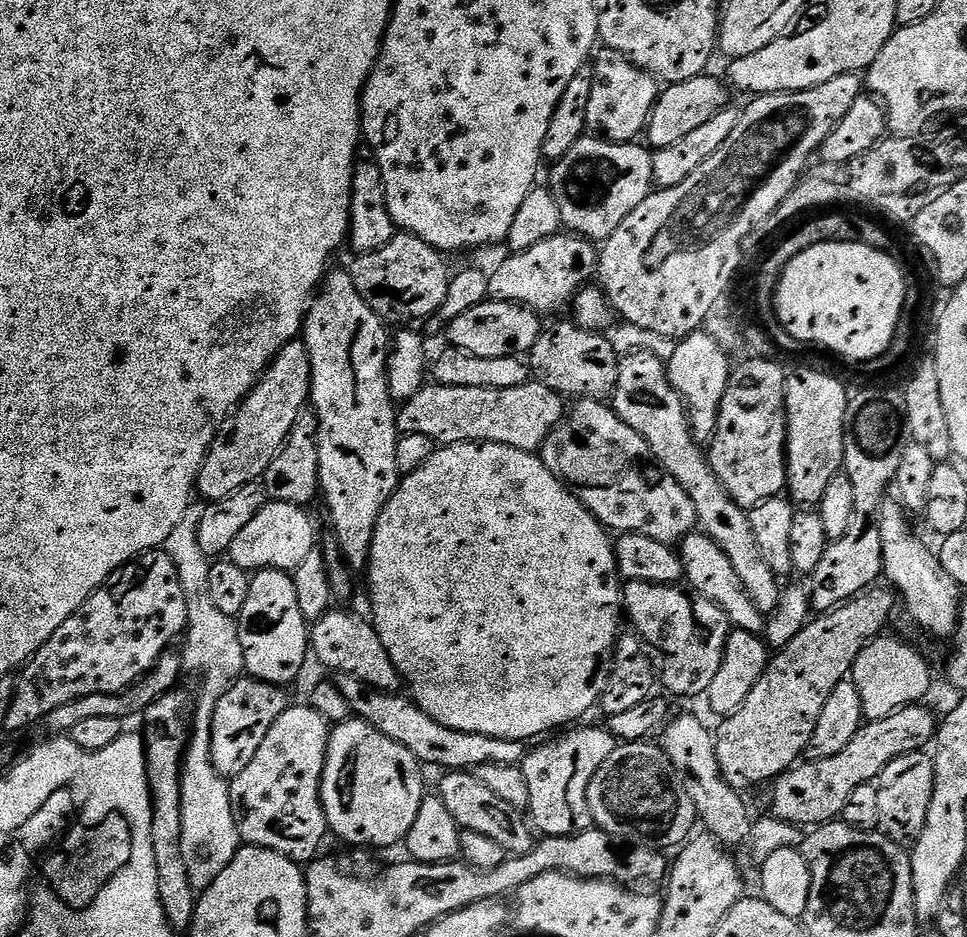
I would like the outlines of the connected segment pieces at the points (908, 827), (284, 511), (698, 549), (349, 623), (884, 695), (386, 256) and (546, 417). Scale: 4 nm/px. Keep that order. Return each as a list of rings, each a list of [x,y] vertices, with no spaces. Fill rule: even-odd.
[[[927,751],[902,754],[882,770],[878,781],[878,818],[885,836],[901,846],[911,845],[926,826],[930,798],[934,798],[935,759]]]
[[[269,501],[252,522],[234,538],[227,557],[250,574],[266,569],[291,572],[316,550],[314,524],[303,505]]]
[[[694,530],[680,541],[678,551],[684,567],[683,579],[691,591],[710,598],[710,602],[717,604],[728,615],[729,625],[733,629],[763,633],[765,613],[760,612],[758,606],[754,606],[754,601],[750,599],[750,594],[746,594],[742,578],[738,578],[734,565],[731,564],[730,558],[726,558],[726,554],[722,554],[722,546],[718,546],[718,542],[711,540],[705,532]]]
[[[333,610],[315,621],[310,628],[310,648],[315,659],[317,656],[326,667],[332,668],[333,673],[354,674],[354,678],[362,678],[362,682],[383,692],[401,687],[401,674],[394,662],[390,662],[390,654],[386,654],[386,646],[382,646],[382,638],[378,638],[376,627],[371,619],[364,617],[363,620],[356,612]]]
[[[881,634],[870,641],[852,663],[850,679],[855,682],[862,698],[865,721],[890,718],[890,714],[898,710],[919,704],[932,688],[932,668],[927,658],[906,641],[888,635]]]
[[[397,234],[386,246],[373,252],[366,252],[355,257],[356,261],[350,265],[354,278],[354,286],[358,286],[358,294],[362,294],[364,301],[369,304],[382,318],[392,320],[420,320],[423,316],[435,317],[441,306],[446,302],[450,271],[443,255],[430,247],[422,238],[411,234]]]
[[[534,378],[522,386],[510,386],[510,390],[442,386],[428,382],[414,394],[414,398],[399,405],[396,427],[403,434],[426,434],[426,438],[440,446],[487,442],[536,454],[550,430],[557,428],[565,415],[565,397]]]

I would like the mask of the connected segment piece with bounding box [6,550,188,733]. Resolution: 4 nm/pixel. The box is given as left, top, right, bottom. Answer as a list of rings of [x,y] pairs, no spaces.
[[[163,550],[144,552],[141,556],[122,565],[117,572],[82,602],[82,606],[50,638],[42,645],[32,659],[19,669],[14,680],[10,710],[6,714],[6,729],[9,733],[20,732],[31,724],[43,721],[50,710],[58,710],[58,706],[66,706],[66,702],[74,702],[78,698],[86,698],[86,694],[114,694],[125,692],[127,688],[144,679],[160,661],[160,655],[169,651],[172,644],[185,635],[188,626],[186,610],[186,594],[182,594],[182,582],[178,578],[178,566]]]

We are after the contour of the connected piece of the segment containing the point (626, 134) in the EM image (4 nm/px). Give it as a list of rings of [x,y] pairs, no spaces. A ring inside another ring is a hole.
[[[601,47],[595,53],[590,67],[592,70],[592,85],[590,86],[590,103],[586,105],[588,128],[595,130],[605,140],[612,140],[615,144],[627,144],[635,141],[639,137],[636,135],[639,132],[641,135],[647,129],[652,108],[656,105],[656,100],[660,97],[662,91],[661,85],[655,76],[643,72],[637,64],[633,64],[627,56],[613,48]]]

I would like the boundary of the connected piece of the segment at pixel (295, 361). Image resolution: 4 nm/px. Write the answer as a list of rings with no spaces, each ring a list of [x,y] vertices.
[[[297,338],[291,340],[282,351],[278,353],[272,360],[271,366],[260,375],[260,380],[255,386],[250,390],[250,394],[240,403],[239,408],[228,417],[223,426],[220,427],[220,433],[214,438],[212,443],[212,449],[208,452],[208,457],[206,462],[202,466],[202,470],[196,476],[196,486],[199,495],[204,495],[203,499],[208,502],[215,502],[217,500],[225,500],[230,494],[234,494],[238,490],[242,490],[242,486],[247,484],[255,484],[264,475],[264,471],[270,466],[270,462],[274,462],[274,458],[282,450],[282,446],[288,441],[288,435],[290,430],[294,430],[294,422],[298,422],[298,414],[306,407],[309,407],[310,397],[312,395],[312,371],[310,370],[310,354],[306,350],[303,339]]]

